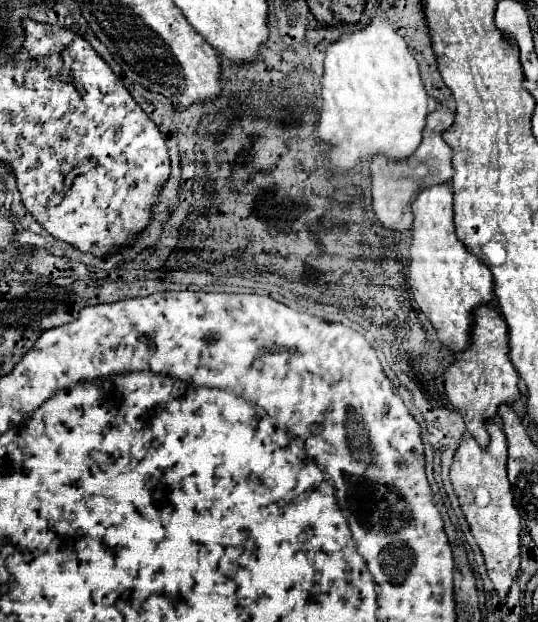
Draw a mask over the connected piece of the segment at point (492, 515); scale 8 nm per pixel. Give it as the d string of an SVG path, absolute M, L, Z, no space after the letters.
M488 422L486 430L490 434L490 444L486 448L480 448L470 434L464 434L462 444L454 456L450 480L458 494L462 512L470 524L472 536L484 554L488 576L494 582L496 594L500 596L502 602L506 602L508 590L512 582L518 578L518 570L520 570L522 526L520 526L520 514L514 506L514 496L512 496L512 488L508 482L508 474L506 474L508 444L506 444L504 432L494 422Z

